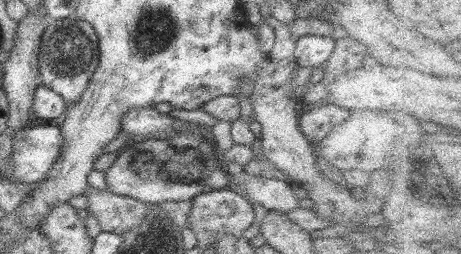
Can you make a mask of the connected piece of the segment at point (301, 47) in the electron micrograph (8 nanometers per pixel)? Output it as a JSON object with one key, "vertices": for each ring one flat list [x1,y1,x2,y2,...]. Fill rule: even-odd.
{"vertices":[[305,35,296,39,293,53,296,64,301,68,322,67,333,54,336,41,319,35]]}

